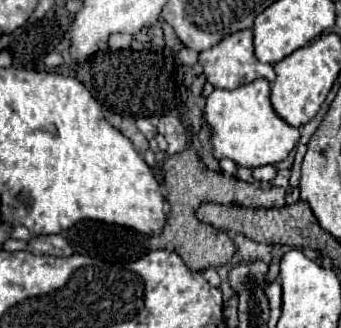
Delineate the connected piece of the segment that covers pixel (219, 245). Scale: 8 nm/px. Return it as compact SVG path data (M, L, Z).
M190 146L184 152L174 154L164 162L166 174L164 184L168 190L168 204L170 214L164 226L164 232L158 236L158 248L172 250L180 254L180 258L190 266L190 270L206 270L220 264L230 264L236 246L232 238L224 230L218 230L210 224L202 224L196 220L194 212L202 202L218 202L218 204L238 204L238 206L252 206L252 208L284 208L286 206L286 190L272 186L272 188L256 188L242 180L224 178L222 172L212 172L204 166L196 150Z

